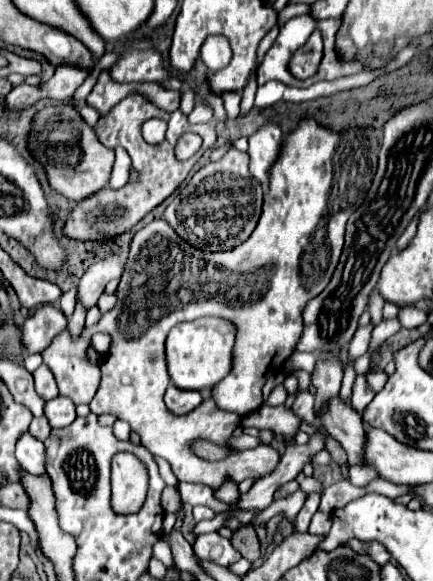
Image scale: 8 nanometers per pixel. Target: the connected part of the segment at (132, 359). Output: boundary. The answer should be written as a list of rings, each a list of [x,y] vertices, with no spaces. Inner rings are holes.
[[[306,118],[306,120],[302,120],[300,124],[298,124],[298,128],[286,138],[286,142],[284,142],[284,146],[282,146],[282,152],[280,152],[280,158],[274,162],[274,166],[272,166],[272,170],[270,170],[270,190],[268,190],[268,194],[264,196],[264,206],[262,206],[262,214],[260,214],[260,220],[258,220],[258,226],[256,226],[256,230],[252,232],[252,236],[244,242],[244,244],[240,244],[240,246],[236,246],[234,250],[228,250],[228,252],[202,252],[202,250],[196,250],[196,248],[192,248],[188,242],[184,242],[164,220],[154,220],[154,222],[150,222],[148,226],[144,226],[140,232],[136,232],[136,236],[134,236],[134,240],[132,240],[132,244],[130,244],[130,254],[128,254],[128,262],[126,262],[126,266],[124,266],[124,274],[122,274],[122,278],[120,278],[120,284],[118,284],[118,290],[116,290],[116,296],[118,296],[118,302],[116,302],[116,306],[112,308],[112,310],[108,310],[106,314],[102,314],[102,318],[98,320],[98,324],[96,326],[92,326],[92,328],[84,328],[82,330],[82,334],[80,334],[80,338],[78,340],[72,340],[70,338],[70,334],[68,334],[68,330],[64,330],[60,336],[56,336],[54,340],[52,340],[52,344],[42,352],[42,358],[44,358],[44,364],[46,366],[50,366],[50,370],[54,375],[54,378],[56,378],[56,384],[58,384],[58,390],[60,390],[60,394],[62,396],[66,396],[66,398],[70,398],[74,404],[90,404],[90,410],[96,414],[96,416],[100,416],[100,414],[114,414],[118,420],[124,420],[124,422],[128,422],[130,424],[130,428],[140,436],[140,440],[142,440],[142,446],[146,446],[148,450],[152,450],[152,454],[156,454],[156,456],[162,456],[162,458],[166,458],[168,462],[170,462],[170,466],[172,466],[172,472],[176,474],[176,478],[180,480],[180,482],[190,482],[190,484],[204,484],[204,486],[210,486],[212,490],[218,490],[224,482],[228,482],[228,480],[232,480],[232,482],[236,482],[236,484],[240,484],[242,480],[246,480],[246,478],[264,478],[264,474],[270,474],[274,468],[276,468],[276,464],[278,464],[279,461],[279,454],[277,450],[275,450],[272,446],[270,445],[259,445],[256,446],[256,448],[252,448],[252,450],[246,450],[246,452],[236,452],[236,450],[232,450],[230,452],[230,448],[228,446],[220,446],[220,444],[226,444],[226,440],[232,436],[233,431],[240,426],[241,424],[241,417],[240,416],[248,416],[252,410],[258,410],[260,406],[262,406],[262,402],[264,402],[264,398],[262,398],[262,386],[264,386],[264,382],[268,380],[268,376],[270,374],[276,374],[280,368],[282,368],[282,364],[286,362],[286,358],[290,358],[290,354],[294,352],[294,346],[296,346],[296,342],[298,342],[298,338],[300,338],[300,334],[302,334],[302,310],[304,310],[304,306],[312,300],[312,298],[316,298],[326,286],[328,286],[328,282],[330,282],[330,278],[332,278],[332,274],[334,274],[334,268],[336,268],[336,262],[338,262],[338,258],[340,258],[340,252],[342,252],[342,244],[344,244],[344,226],[346,226],[346,220],[350,218],[350,214],[354,212],[354,204],[356,204],[356,208],[360,206],[360,200],[364,202],[364,198],[366,198],[366,192],[368,192],[368,188],[370,188],[370,184],[372,184],[372,178],[374,178],[374,172],[376,172],[376,164],[378,164],[378,150],[380,150],[380,146],[378,146],[378,138],[376,138],[376,132],[372,130],[372,128],[364,128],[364,130],[360,130],[360,128],[352,128],[352,130],[344,130],[344,132],[340,132],[340,134],[336,134],[336,132],[330,132],[330,130],[326,130],[326,128],[322,128],[318,122],[314,122],[312,118]],[[232,274],[252,274],[248,280],[246,280],[246,284],[238,290],[238,294],[236,296],[232,296]],[[200,316],[220,316],[220,318],[224,318],[224,320],[228,320],[228,322],[232,322],[234,326],[236,326],[236,344],[234,344],[234,350],[232,350],[232,370],[230,370],[230,374],[220,382],[220,384],[216,384],[214,388],[212,388],[212,398],[210,396],[206,396],[204,398],[204,402],[202,402],[202,406],[198,406],[196,410],[192,410],[192,412],[188,412],[188,414],[184,414],[181,416],[174,416],[174,414],[170,414],[168,412],[168,408],[166,408],[166,405],[163,401],[163,396],[166,392],[166,388],[168,388],[168,384],[170,384],[170,378],[168,378],[168,371],[167,371],[167,363],[166,363],[166,358],[165,358],[165,343],[164,340],[166,340],[166,336],[168,336],[168,332],[170,332],[170,328],[174,328],[176,324],[180,324],[180,322],[186,322],[186,320],[196,320],[196,318],[200,318]],[[94,332],[104,332],[104,334],[108,334],[110,338],[112,338],[112,344],[110,344],[110,350],[108,350],[108,354],[106,354],[106,358],[104,358],[104,362],[102,362],[102,380],[100,380],[100,368],[96,368],[96,366],[90,366],[88,364],[88,358],[86,358],[86,348],[83,348],[83,346],[87,345],[87,334],[94,334]],[[194,438],[206,438],[206,440],[212,440],[212,442],[216,442],[216,444],[210,442],[210,441],[194,441],[191,445],[191,448],[193,452],[197,455],[194,456],[190,450],[188,450],[188,446],[190,446],[190,442],[194,440]]]

